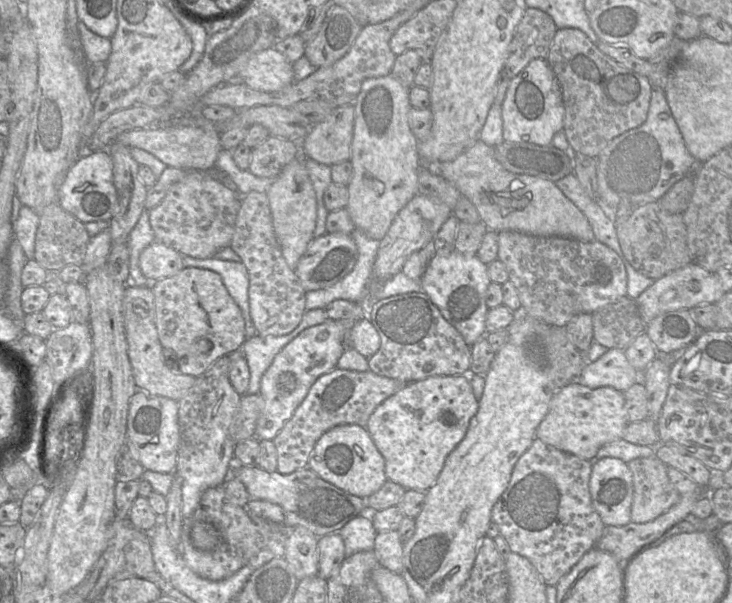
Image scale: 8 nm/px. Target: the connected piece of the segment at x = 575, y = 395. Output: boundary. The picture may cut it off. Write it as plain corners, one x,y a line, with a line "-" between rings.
573,381
553,394
548,413
537,427
536,438
563,452
590,460
602,446
621,439
628,423
623,392
612,387
589,388

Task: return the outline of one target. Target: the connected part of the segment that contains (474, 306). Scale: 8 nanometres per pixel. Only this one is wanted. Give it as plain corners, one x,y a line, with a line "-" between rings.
455,249
448,254
436,254
427,265
420,279
422,292
429,296
442,316
457,329
469,346
472,346
480,337
485,337
485,334
487,334
485,320
489,308
486,304
486,292
490,282
485,263
476,255
464,255

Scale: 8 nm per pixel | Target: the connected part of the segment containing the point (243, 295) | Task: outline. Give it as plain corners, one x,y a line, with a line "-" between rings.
188,255
183,256
184,267
197,267
217,272
236,304
239,306
245,322
246,339
257,334
252,322
249,308
248,288
249,275
242,262
220,260
216,257
199,259

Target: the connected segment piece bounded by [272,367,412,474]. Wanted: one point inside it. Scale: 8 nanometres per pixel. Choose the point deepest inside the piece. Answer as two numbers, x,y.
339,396

